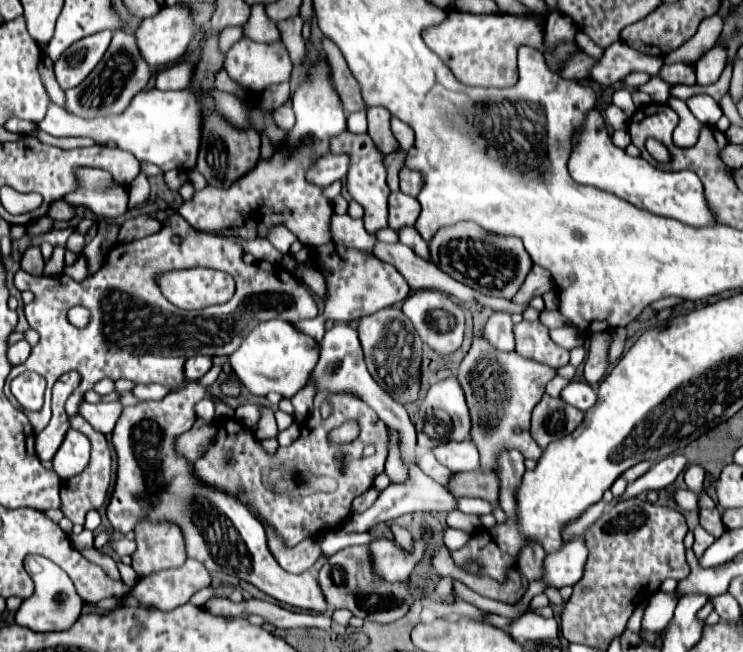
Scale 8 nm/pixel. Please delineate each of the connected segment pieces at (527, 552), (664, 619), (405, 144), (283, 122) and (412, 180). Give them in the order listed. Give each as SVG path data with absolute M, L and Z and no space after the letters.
M531 543L531 547L523 547L523 555L519 555L517 567L523 571L523 575L533 581L539 579L543 573L543 557L545 551L537 543Z
M655 593L649 601L649 607L643 613L643 621L641 621L643 631L655 633L665 629L667 623L671 621L675 605L677 605L677 599L673 593Z
M395 119L395 129L393 129L393 135L395 139L399 141L401 149L409 149L413 145L413 139L415 139L415 133L411 131L411 127L407 127L407 123Z
M287 101L285 105L281 105L279 109L273 111L273 119L275 123L281 127L281 129L291 129L295 125L295 115L293 115L293 109L291 109L291 103Z
M403 169L403 171L399 173L399 179L401 179L399 187L401 187L403 193L407 193L407 195L411 195L411 197L417 197L417 195L419 195L419 191L421 191L421 187L423 187L423 175L419 175L419 171Z

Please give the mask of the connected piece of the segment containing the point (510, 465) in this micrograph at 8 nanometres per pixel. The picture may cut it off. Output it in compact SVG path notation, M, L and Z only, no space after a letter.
M503 451L499 457L499 471L497 477L501 481L501 495L499 505L505 511L507 519L515 515L515 487L519 487L519 481L523 479L525 465L523 455L519 451Z

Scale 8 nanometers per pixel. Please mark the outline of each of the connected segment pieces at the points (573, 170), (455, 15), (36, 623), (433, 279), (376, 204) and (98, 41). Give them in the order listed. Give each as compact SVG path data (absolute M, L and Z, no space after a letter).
M597 109L587 111L587 121L579 131L575 131L575 143L569 157L569 173L577 183L593 185L601 191L613 193L639 209L677 219L691 227L715 225L715 215L703 199L703 185L693 171L661 171L649 165L643 157L629 157L625 149L611 143L611 133Z
M449 9L447 19L443 23L423 31L423 41L433 53L437 53L443 59L443 63L447 63L447 67L457 75L461 83L477 87L513 87L519 79L517 49L521 45L533 47L539 53L543 53L547 65L555 73L559 71L567 55L575 55L575 51L581 51L575 41L567 45L547 47L547 43L543 41L543 31L545 31L545 21L537 17L507 15L507 13L473 15Z
M29 555L25 559L25 569L35 581L35 593L21 603L21 607L15 613L15 623L39 633L69 629L79 619L79 613L83 609L83 599L77 595L69 575L61 567L57 567L53 561L39 555Z
M377 241L373 255L397 267L411 285L411 289L439 289L443 293L455 295L463 303L471 303L477 295L477 291L455 281L451 275L443 273L435 263L421 259L403 243Z
M349 129L343 131L343 135L337 135L335 139L331 139L331 153L335 155L347 155L349 157L349 171L347 171L347 179L345 179L345 187L351 195L353 201L357 201L363 209L363 223L367 227L367 231L375 233L381 227L387 227L387 197L389 197L389 187L385 183L385 165L383 165L383 153L377 149L377 145L373 143L373 139L367 133L351 133Z
M99 31L83 37L79 43L73 43L67 51L63 51L63 55L55 61L55 77L59 87L63 91L77 87L101 61L109 43L111 31Z

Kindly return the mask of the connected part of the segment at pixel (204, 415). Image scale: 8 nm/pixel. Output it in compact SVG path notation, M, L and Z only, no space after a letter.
M199 401L197 405L195 405L195 413L197 413L197 417L201 417L201 419L207 419L207 421L213 421L215 419L215 405L213 405L213 401Z

